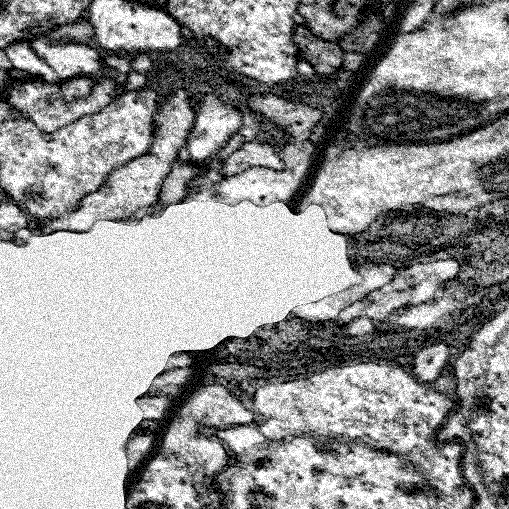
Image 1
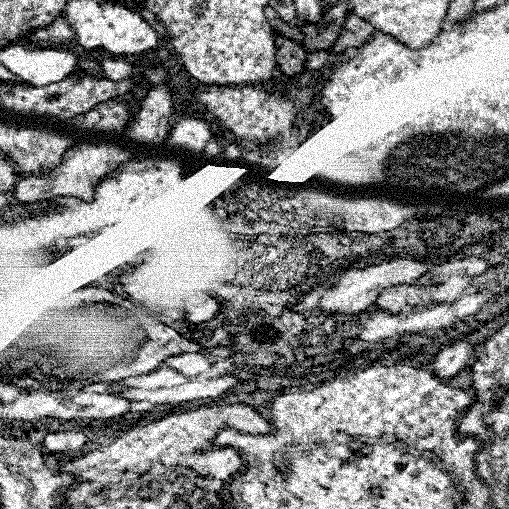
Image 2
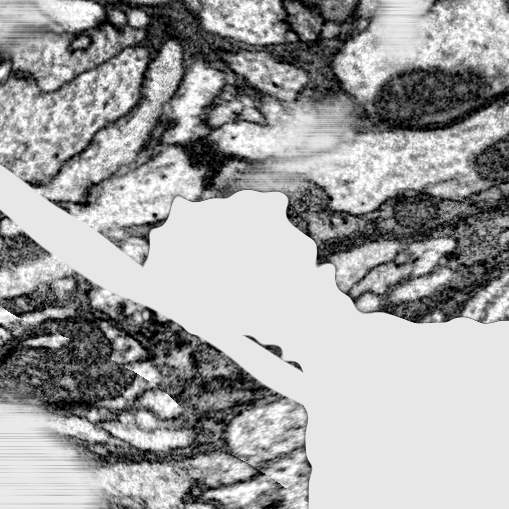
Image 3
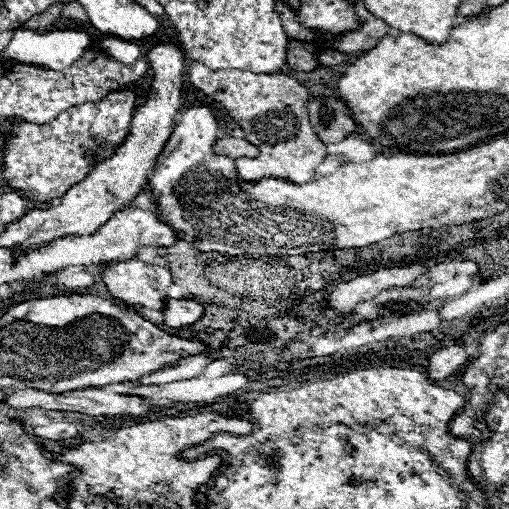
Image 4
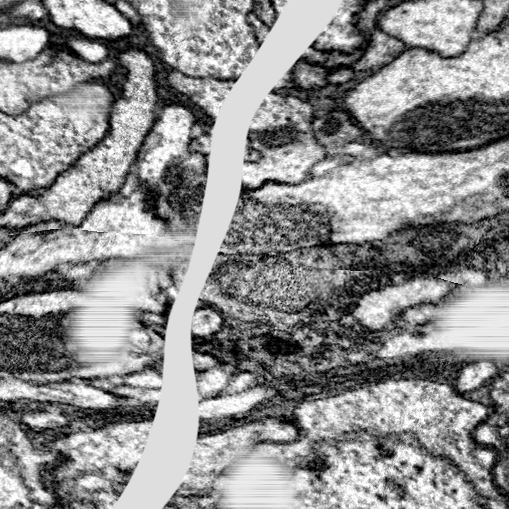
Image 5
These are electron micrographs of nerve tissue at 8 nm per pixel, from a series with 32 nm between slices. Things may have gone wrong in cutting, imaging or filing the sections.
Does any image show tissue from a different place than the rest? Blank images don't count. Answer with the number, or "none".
none

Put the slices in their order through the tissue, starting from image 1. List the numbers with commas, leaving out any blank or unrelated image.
1, 3, 2, 5, 4

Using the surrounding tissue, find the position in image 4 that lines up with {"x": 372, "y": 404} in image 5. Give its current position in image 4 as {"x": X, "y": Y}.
{"x": 338, "y": 398}

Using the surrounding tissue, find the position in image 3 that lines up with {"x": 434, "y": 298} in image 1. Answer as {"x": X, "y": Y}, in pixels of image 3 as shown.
{"x": 431, "y": 272}

